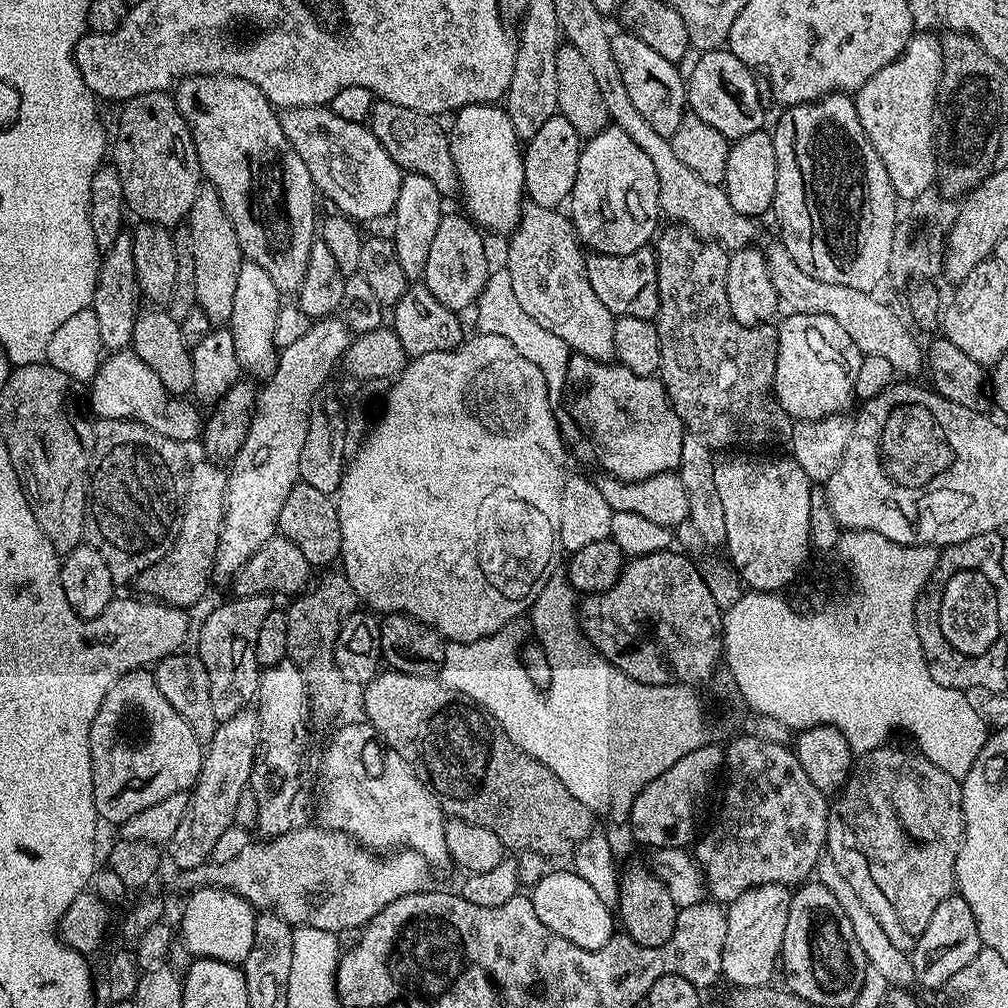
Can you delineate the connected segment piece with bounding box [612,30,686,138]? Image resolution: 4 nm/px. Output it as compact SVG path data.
M620 30L612 36L614 62L618 62L622 82L626 82L626 94L630 94L630 102L638 106L638 114L658 130L658 134L671 138L674 130L678 130L678 122L682 122L686 111L686 81L680 77L677 65L666 62L662 54L650 50L642 38L633 32Z

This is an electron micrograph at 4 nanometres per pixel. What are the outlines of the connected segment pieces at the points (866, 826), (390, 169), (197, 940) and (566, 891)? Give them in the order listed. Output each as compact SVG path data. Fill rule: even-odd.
M888 747L859 753L848 780L835 793L828 810L826 852L834 866L838 866L842 878L862 898L862 906L874 914L886 938L898 950L911 953L926 926L930 926L934 910L954 892L955 859L964 836L961 781L946 774L946 770L938 770L919 751Z
M331 107L286 108L279 113L282 134L306 162L317 193L333 204L335 211L353 222L380 220L396 211L402 169L382 150L371 127L338 118Z
M197 888L189 896L192 897L184 908L178 932L193 957L243 965L250 954L250 946L254 946L257 909L225 888Z
M573 870L545 872L542 882L531 888L530 899L534 906L534 914L538 914L542 926L550 926L554 934L562 934L562 938L574 942L574 946L582 946L586 950L598 950L612 940L613 909L607 908L598 898L597 891Z

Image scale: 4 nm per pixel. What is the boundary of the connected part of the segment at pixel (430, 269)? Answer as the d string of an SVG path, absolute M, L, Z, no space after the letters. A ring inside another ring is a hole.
M456 212L450 213L449 216L448 213L441 215L438 230L434 233L430 245L430 254L426 258L422 284L451 312L460 314L463 313L463 308L471 309L486 286L490 265L483 238L485 239L481 229L473 224L467 215L459 216Z

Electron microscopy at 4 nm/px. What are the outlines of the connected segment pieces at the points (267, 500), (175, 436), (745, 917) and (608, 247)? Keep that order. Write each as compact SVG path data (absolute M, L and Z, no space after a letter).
M320 318L313 322L291 346L279 349L279 360L276 372L263 381L256 397L256 407L252 413L250 430L246 434L246 442L236 451L228 472L228 493L226 494L226 506L224 507L224 529L220 531L220 541L216 551L216 565L212 567L212 575L218 585L235 581L238 570L246 566L246 562L266 542L270 542L272 536L278 532L278 514L282 514L282 505L286 503L290 490L300 480L298 470L298 458L302 458L302 446L306 446L306 430L310 430L310 414L312 413L312 401L316 399L316 393L328 380L328 375L337 370L341 363L341 357L351 346L354 334L344 325L340 318Z
M125 350L109 355L96 371L89 388L92 388L88 392L88 400L92 403L93 417L102 420L133 420L166 438L181 442L189 442L201 435L201 409L195 403L187 404L187 399L169 396L162 382L158 382L154 370L150 370L150 366L146 366L146 362L142 362L136 352Z
M763 884L757 888L746 890L737 900L727 905L728 921L726 922L726 946L722 950L722 976L737 989L762 987L772 979L772 971L777 971L781 959L780 947L786 934L786 918L790 910L792 892L783 884Z
M615 126L603 128L598 135L589 137L581 147L578 178L574 178L574 190L566 208L570 213L576 239L589 253L621 256L645 247L657 235L656 223L662 220L658 173L654 171L654 162L650 162L650 158L627 137L624 130Z

